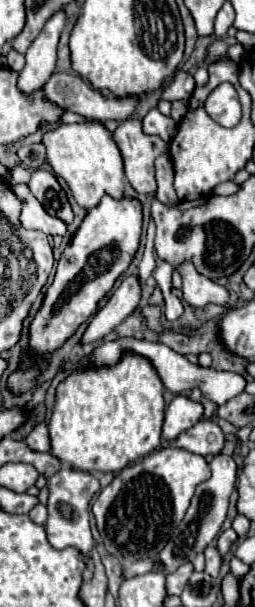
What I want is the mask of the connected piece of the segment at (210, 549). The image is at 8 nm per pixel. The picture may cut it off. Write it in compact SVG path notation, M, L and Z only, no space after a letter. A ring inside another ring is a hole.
M206 546L206 548L204 548L204 558L206 558L206 573L216 578L222 566L222 560L220 560L218 550L216 550L214 546Z

